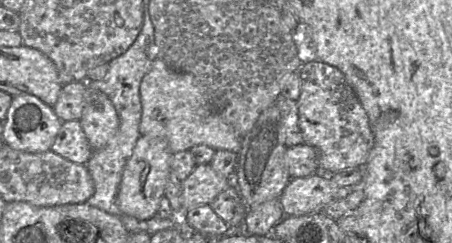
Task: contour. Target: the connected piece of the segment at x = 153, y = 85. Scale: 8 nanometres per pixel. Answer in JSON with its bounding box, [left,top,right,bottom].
[139,57,242,154]

